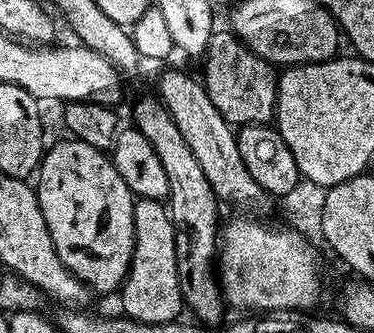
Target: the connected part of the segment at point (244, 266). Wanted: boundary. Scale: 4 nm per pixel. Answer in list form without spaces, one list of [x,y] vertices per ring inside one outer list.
[[[239,216],[243,218],[235,218],[231,223],[224,225],[221,230],[221,245],[218,247],[217,255],[217,278],[221,283],[222,294],[228,307],[236,306],[239,310],[263,310],[259,312],[303,312],[299,310],[311,310],[319,302],[319,297],[323,294],[323,278],[319,275],[319,254],[315,251],[316,243],[307,241],[298,231],[291,228],[287,224],[283,227],[266,226],[263,222],[254,222],[254,217]]]

